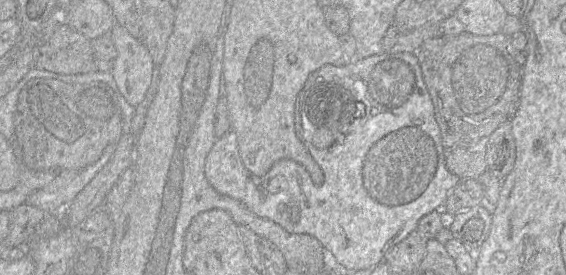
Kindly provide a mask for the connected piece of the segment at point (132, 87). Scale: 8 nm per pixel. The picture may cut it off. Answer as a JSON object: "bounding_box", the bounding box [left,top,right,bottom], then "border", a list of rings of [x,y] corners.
{"bounding_box":[110,24,155,107],"border":[[[120,24],[113,26],[110,35],[117,51],[111,70],[117,89],[131,106],[137,107],[151,83],[155,67],[152,57],[145,45]]]}

